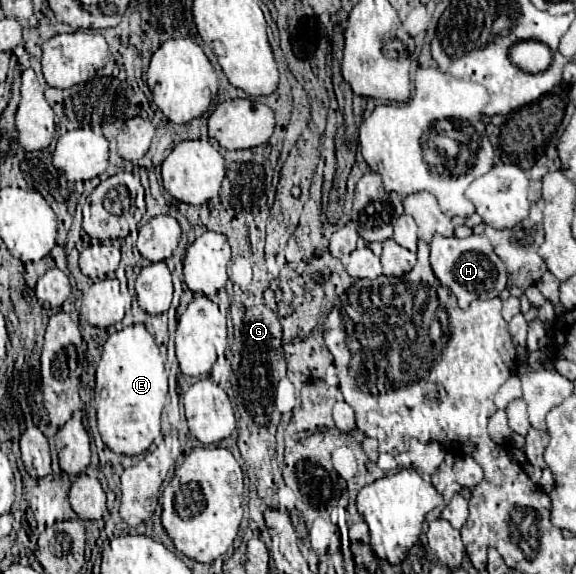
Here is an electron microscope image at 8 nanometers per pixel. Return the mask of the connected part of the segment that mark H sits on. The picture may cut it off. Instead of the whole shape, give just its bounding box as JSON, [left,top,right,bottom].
[430,235,506,309]

